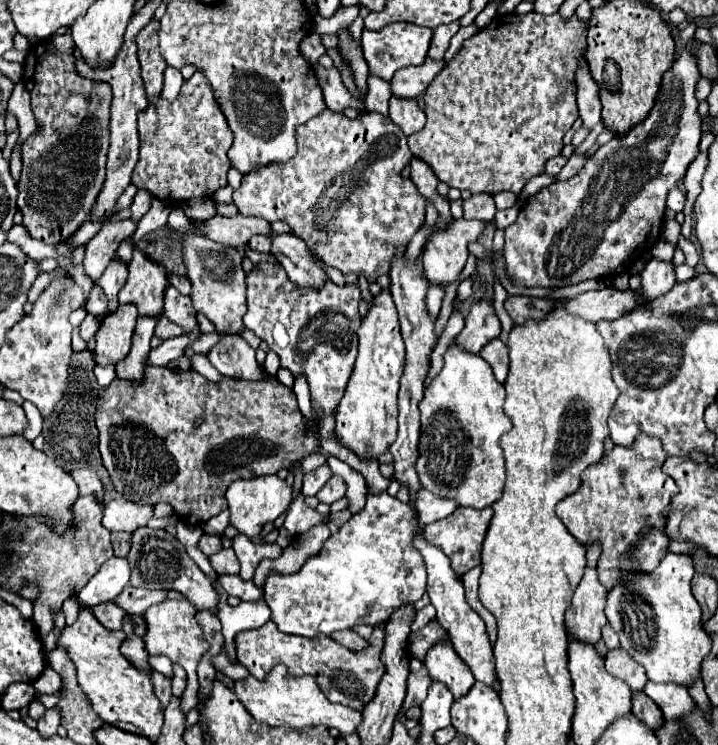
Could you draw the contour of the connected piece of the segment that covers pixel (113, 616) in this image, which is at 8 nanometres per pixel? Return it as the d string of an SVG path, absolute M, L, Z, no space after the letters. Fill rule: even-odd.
M103 602L91 608L95 618L109 630L121 630L121 622L125 616L125 610L121 610L119 606L115 606L115 602Z

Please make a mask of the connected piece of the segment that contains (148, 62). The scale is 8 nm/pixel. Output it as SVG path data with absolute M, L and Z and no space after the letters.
M151 20L139 34L137 34L137 56L141 64L141 78L145 82L147 98L153 100L159 96L163 86L163 72L165 72L165 58L159 52L159 20Z

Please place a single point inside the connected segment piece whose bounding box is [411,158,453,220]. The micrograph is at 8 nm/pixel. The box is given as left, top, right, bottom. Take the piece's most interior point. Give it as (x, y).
(422, 176)

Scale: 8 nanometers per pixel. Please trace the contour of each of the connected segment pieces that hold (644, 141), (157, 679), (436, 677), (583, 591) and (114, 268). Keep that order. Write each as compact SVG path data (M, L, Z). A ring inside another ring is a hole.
M683 50L673 68L663 74L661 90L649 116L627 132L623 138L613 138L587 158L585 166L565 182L553 182L527 200L517 220L505 228L505 272L511 280L523 286L561 288L579 284L589 278L603 278L629 272L629 266L657 244L663 228L663 212L667 194L685 178L687 166L699 154L701 116L697 114L695 84L701 78L697 60L689 50Z
M153 672L151 682L153 682L155 694L159 696L159 702L161 702L163 710L165 710L165 706L171 702L171 682L169 682L169 678L165 678L165 676L159 674L159 672Z
M435 644L425 658L427 674L433 682L443 682L455 698L463 698L475 682L473 674L469 674L469 666L457 658L457 652L451 644Z
M593 544L587 548L585 574L575 588L571 608L565 614L565 626L571 640L595 646L601 640L601 630L607 626L605 618L605 588L597 580L597 560L601 546Z
M115 256L109 262L105 274L95 282L107 294L107 298L109 298L109 312L115 312L117 306L119 306L117 304L117 294L121 292L121 286L125 286L127 274L129 274L127 272L127 262L121 260L119 256Z

